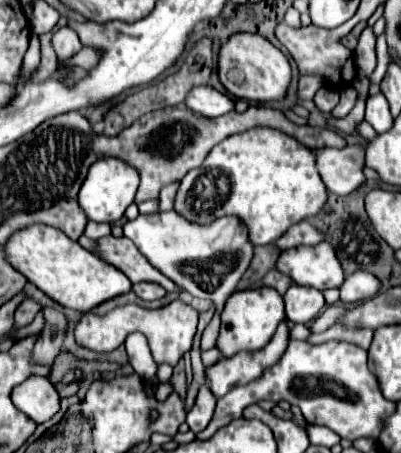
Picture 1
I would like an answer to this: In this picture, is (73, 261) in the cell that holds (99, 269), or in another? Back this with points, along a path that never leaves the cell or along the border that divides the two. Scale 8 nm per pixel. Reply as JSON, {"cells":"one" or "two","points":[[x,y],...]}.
{"cells":"one","points":[[87,260]]}

